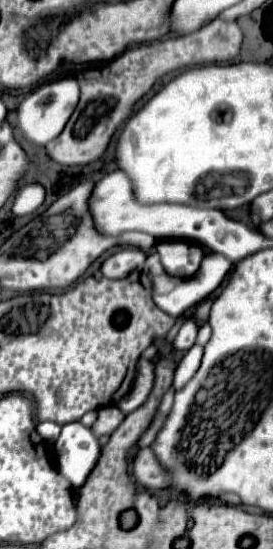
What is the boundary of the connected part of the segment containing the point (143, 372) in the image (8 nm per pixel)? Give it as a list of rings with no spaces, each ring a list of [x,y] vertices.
[[[140,358],[138,362],[138,372],[134,378],[134,384],[130,388],[130,392],[118,402],[118,408],[124,414],[130,414],[132,410],[136,410],[140,404],[146,402],[150,390],[152,390],[152,382],[154,382],[154,364],[150,360]]]

